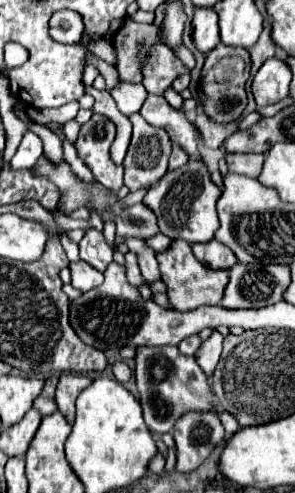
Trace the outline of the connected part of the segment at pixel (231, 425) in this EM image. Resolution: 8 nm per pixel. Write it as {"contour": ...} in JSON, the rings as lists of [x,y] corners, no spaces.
{"contour":[[[221,412],[221,414],[219,414],[219,420],[221,420],[221,424],[223,424],[227,436],[231,436],[231,434],[235,434],[235,432],[239,430],[239,424],[237,424],[237,420],[235,420],[231,414]]]}

